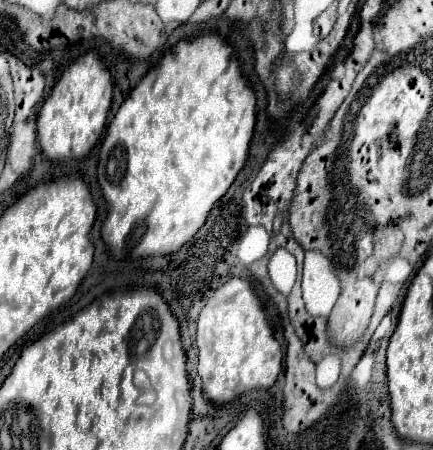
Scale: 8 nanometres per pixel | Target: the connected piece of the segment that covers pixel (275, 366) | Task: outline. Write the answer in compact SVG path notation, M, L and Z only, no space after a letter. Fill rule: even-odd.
M231 278L223 286L215 290L215 294L203 306L199 320L197 320L197 350L199 350L199 364L197 372L203 380L203 394L213 402L231 402L239 394L253 390L253 388L271 388L281 372L281 344L273 338L271 326L265 318L261 298L253 290L251 282L245 278Z

